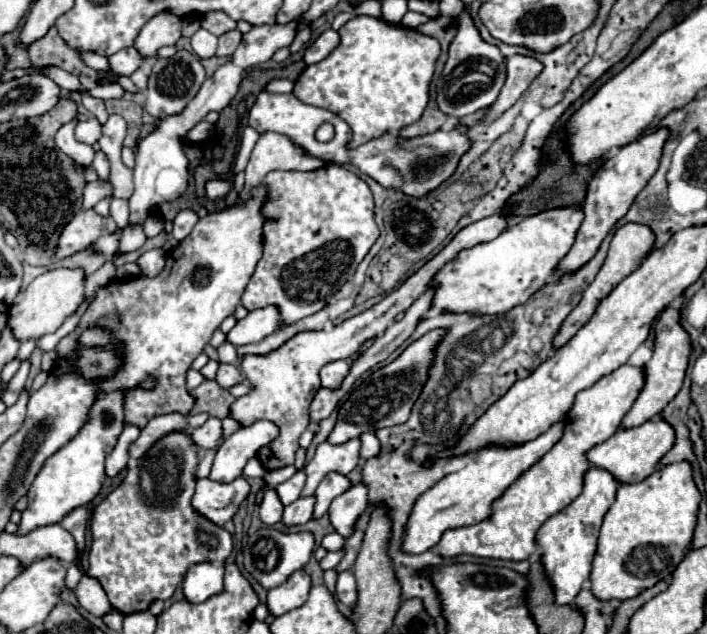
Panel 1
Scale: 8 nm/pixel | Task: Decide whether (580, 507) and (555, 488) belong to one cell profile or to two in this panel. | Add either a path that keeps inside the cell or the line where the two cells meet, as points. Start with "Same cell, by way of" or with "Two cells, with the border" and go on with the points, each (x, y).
Two cells, with the border (538, 554), (535, 542), (536, 531), (539, 531), (539, 528), (551, 516), (558, 514), (579, 496), (580, 491), (583, 489), (583, 476), (590, 467)

